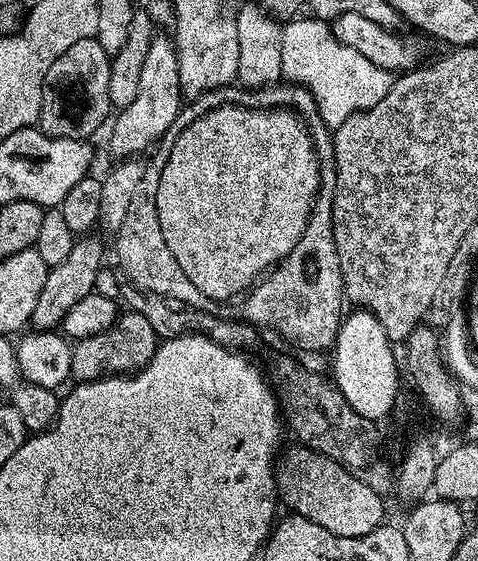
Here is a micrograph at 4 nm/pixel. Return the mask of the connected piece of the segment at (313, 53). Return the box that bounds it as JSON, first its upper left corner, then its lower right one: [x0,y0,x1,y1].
[282,16,393,128]

